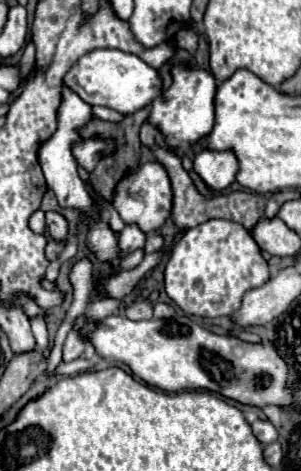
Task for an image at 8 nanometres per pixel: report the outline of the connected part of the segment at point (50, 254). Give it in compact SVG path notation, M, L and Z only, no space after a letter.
M48 237L48 245L46 245L46 259L48 259L48 261L58 259L58 255L62 253L64 247L66 247L66 241L60 243L60 241L54 241L52 237Z

